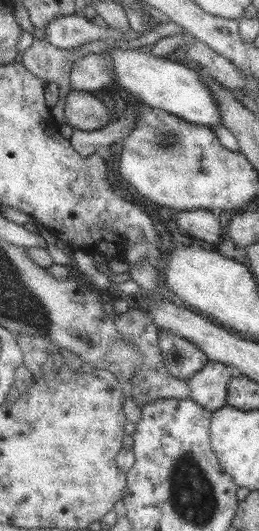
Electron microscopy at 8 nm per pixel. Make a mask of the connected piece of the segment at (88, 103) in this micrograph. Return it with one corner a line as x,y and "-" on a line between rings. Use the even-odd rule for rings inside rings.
85,91
66,95
64,114
66,123
74,129
93,131
110,123
111,111
96,96

